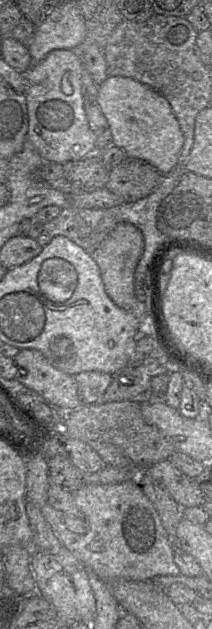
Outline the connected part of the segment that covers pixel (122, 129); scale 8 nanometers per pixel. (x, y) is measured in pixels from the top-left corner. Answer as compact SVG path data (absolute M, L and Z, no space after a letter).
M83 67L82 94L85 102L97 101L112 135L112 144L121 148L128 158L144 160L162 175L177 167L183 135L167 99L157 90L136 79L108 76L99 86Z

